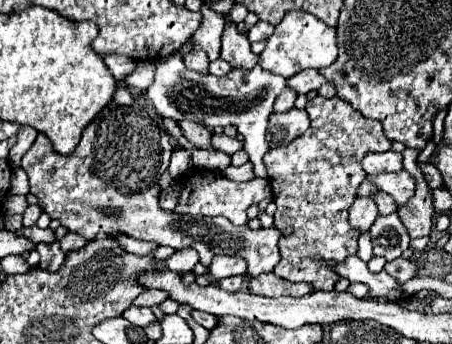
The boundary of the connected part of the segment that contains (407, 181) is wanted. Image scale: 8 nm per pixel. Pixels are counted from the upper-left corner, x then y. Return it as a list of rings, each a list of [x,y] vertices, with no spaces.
[[[405,169],[399,171],[399,173],[381,173],[381,175],[377,175],[377,177],[367,175],[365,181],[373,183],[373,185],[377,185],[381,191],[389,193],[389,195],[395,199],[395,203],[397,203],[399,209],[401,209],[403,205],[407,205],[407,201],[415,195],[415,179],[413,179]]]

